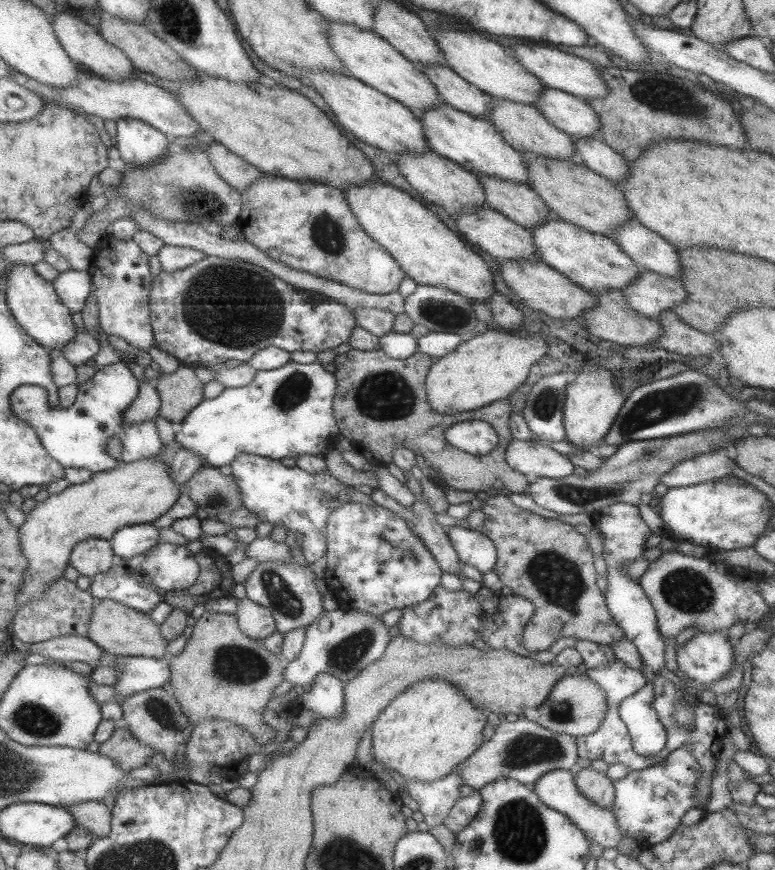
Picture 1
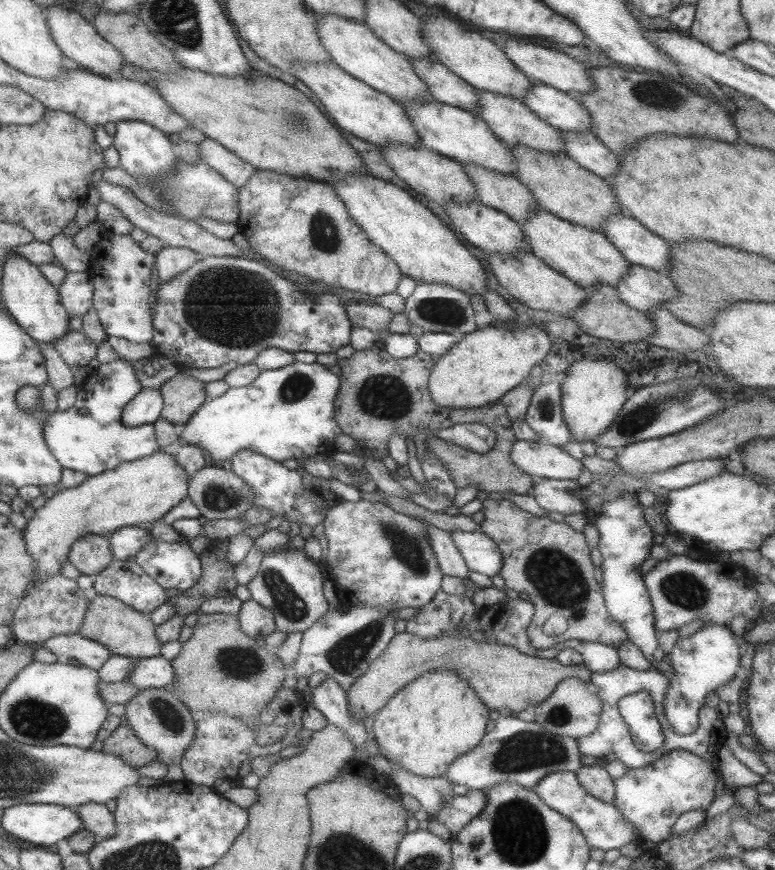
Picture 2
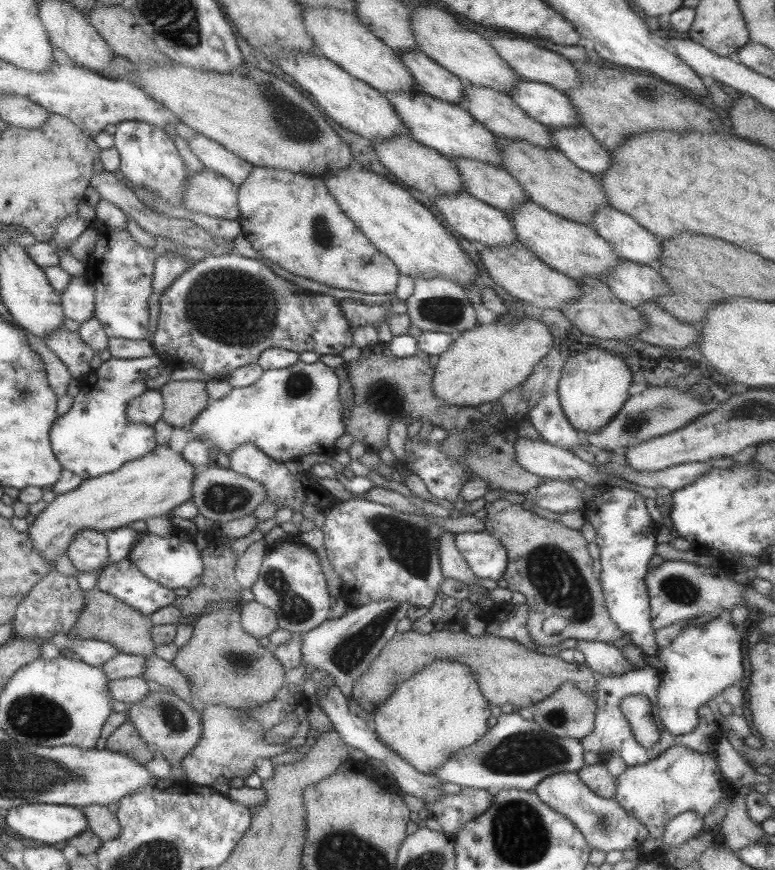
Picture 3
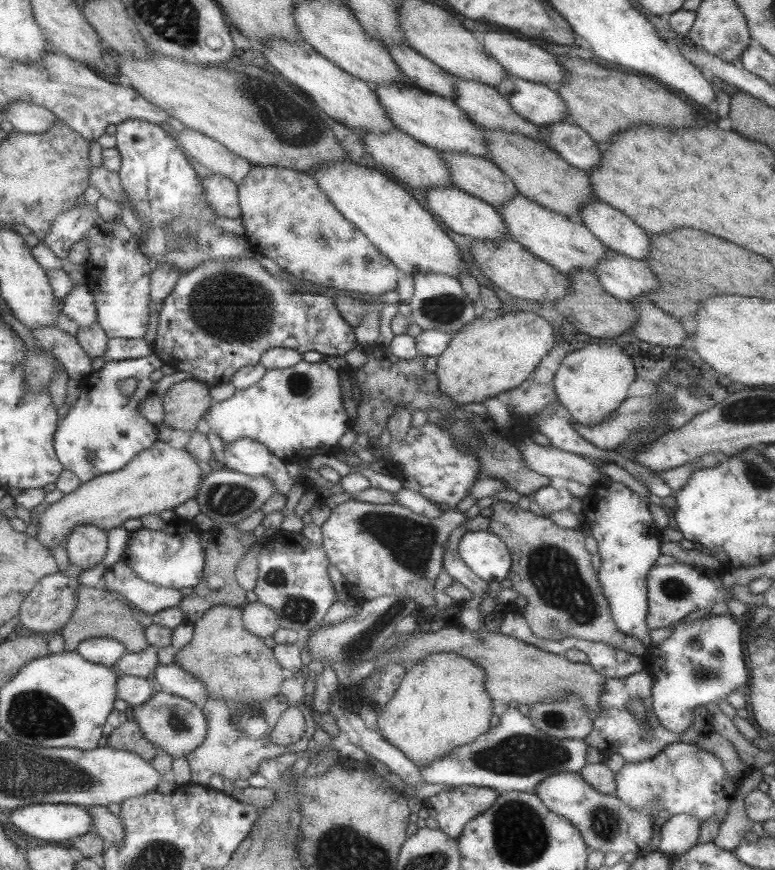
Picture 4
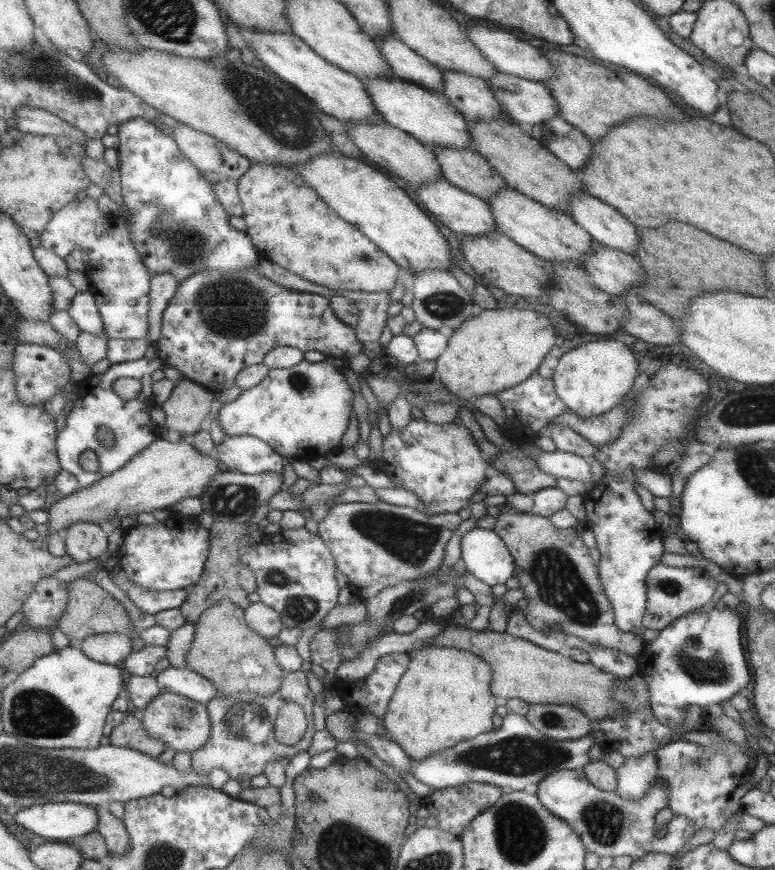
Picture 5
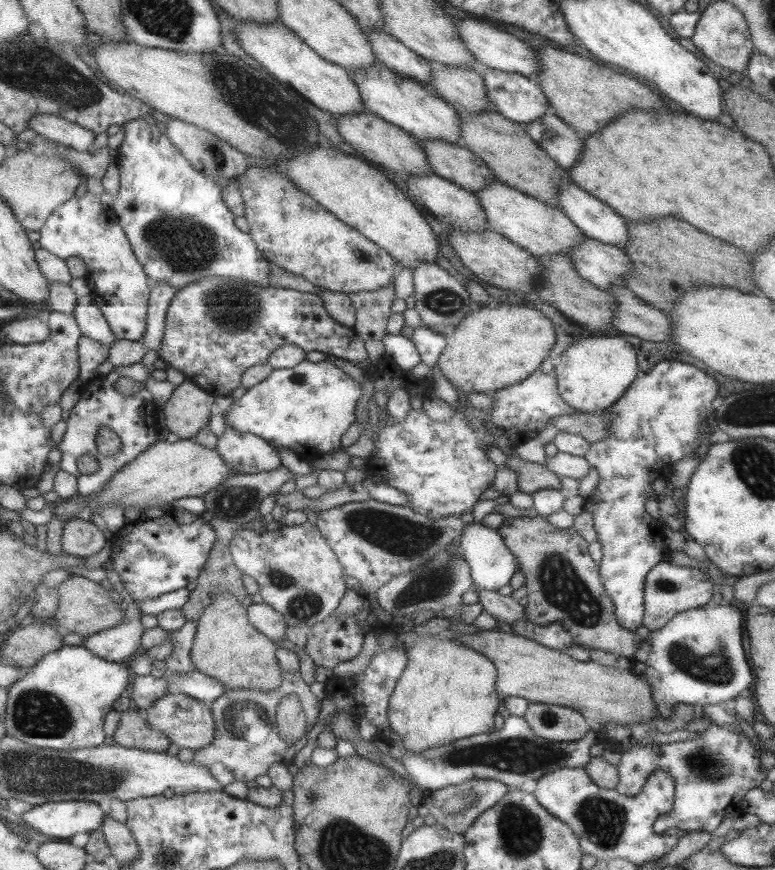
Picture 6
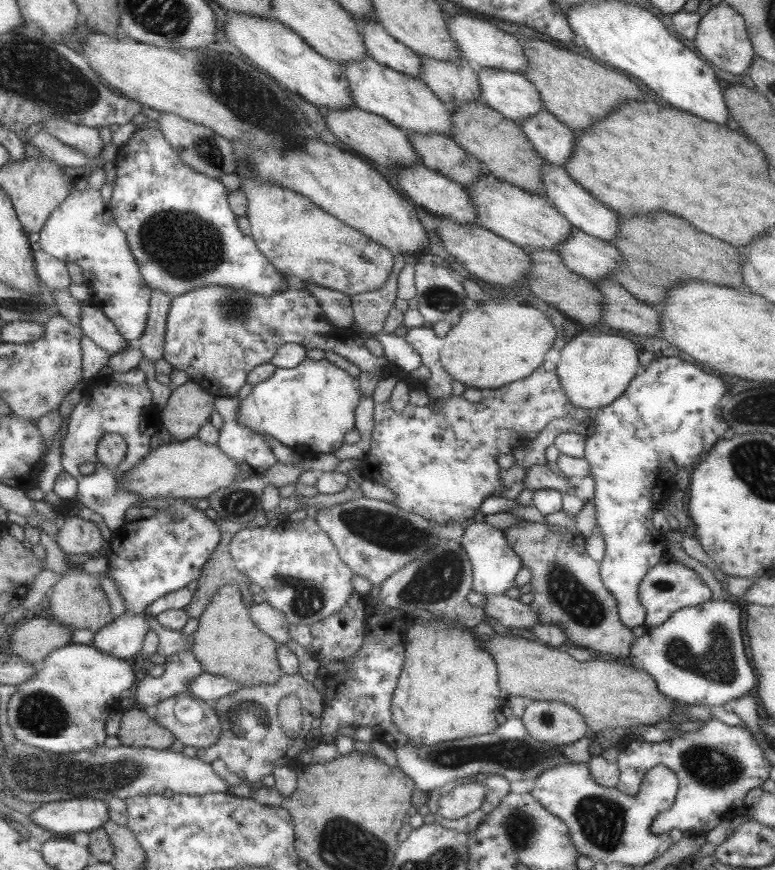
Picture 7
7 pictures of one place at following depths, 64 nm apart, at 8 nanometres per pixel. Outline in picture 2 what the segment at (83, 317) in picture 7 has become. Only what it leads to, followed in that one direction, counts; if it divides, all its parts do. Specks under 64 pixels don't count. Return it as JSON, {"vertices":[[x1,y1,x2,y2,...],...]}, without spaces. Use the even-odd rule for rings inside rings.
{"vertices":[[86,271,66,272,60,285,56,286,61,304,69,316,83,316,92,306,90,275]]}

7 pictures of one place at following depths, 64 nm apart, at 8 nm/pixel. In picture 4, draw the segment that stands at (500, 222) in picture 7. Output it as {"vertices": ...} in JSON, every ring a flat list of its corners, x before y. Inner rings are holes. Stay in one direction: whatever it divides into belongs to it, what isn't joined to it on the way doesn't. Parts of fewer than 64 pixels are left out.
{"vertices":[[519,194,500,204,496,210,500,212,511,239,560,273,567,274,581,268,593,272,594,266,608,252,608,246,591,234,583,223,571,222,567,216,551,212]]}

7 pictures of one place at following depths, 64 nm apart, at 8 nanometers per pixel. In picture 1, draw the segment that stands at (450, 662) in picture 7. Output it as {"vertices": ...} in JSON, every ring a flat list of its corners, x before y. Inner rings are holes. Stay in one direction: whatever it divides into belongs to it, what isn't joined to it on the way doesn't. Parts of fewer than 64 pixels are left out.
{"vertices":[[435,677,412,684,372,722,373,762,395,770,404,780,425,783,439,780,481,746,481,729,485,724,485,710,474,708,452,684]]}

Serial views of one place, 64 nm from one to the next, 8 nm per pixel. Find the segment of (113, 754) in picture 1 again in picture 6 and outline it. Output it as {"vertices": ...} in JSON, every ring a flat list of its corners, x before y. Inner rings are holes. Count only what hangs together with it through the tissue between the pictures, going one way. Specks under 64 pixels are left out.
{"vertices":[[123,711,112,734,113,742,119,746,164,752,169,746,167,737,155,732,143,717,143,712]]}

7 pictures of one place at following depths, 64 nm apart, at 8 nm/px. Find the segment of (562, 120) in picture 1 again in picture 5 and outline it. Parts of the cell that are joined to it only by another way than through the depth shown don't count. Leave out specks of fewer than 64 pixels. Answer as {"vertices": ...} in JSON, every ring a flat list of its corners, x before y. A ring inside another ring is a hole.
{"vertices":[[498,71,486,83,503,106,507,119,524,128,539,125,559,114,557,101,542,83]]}

